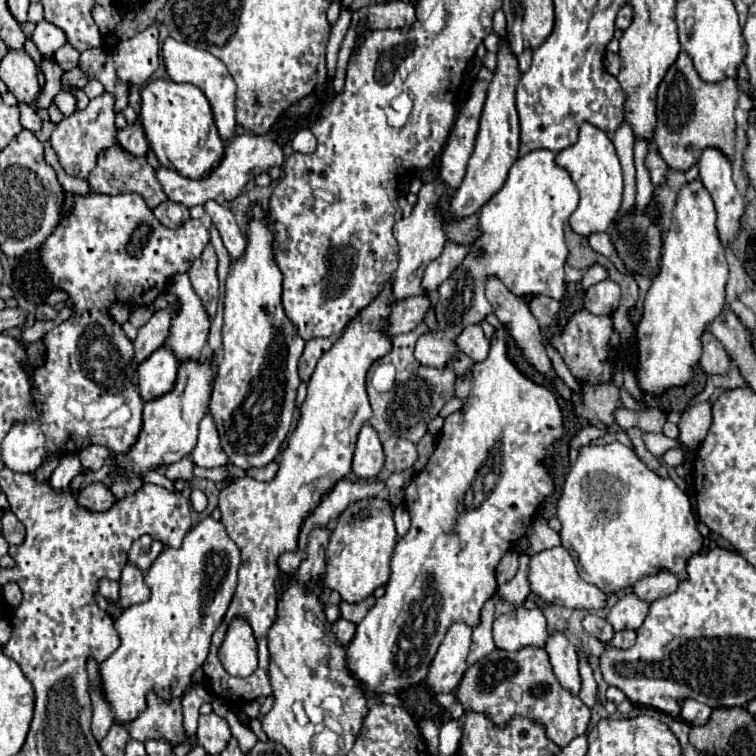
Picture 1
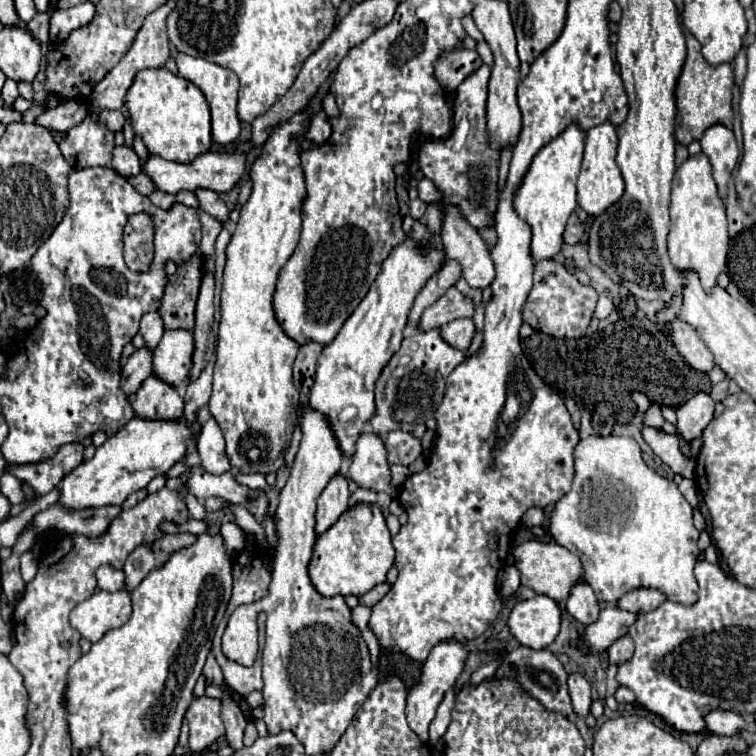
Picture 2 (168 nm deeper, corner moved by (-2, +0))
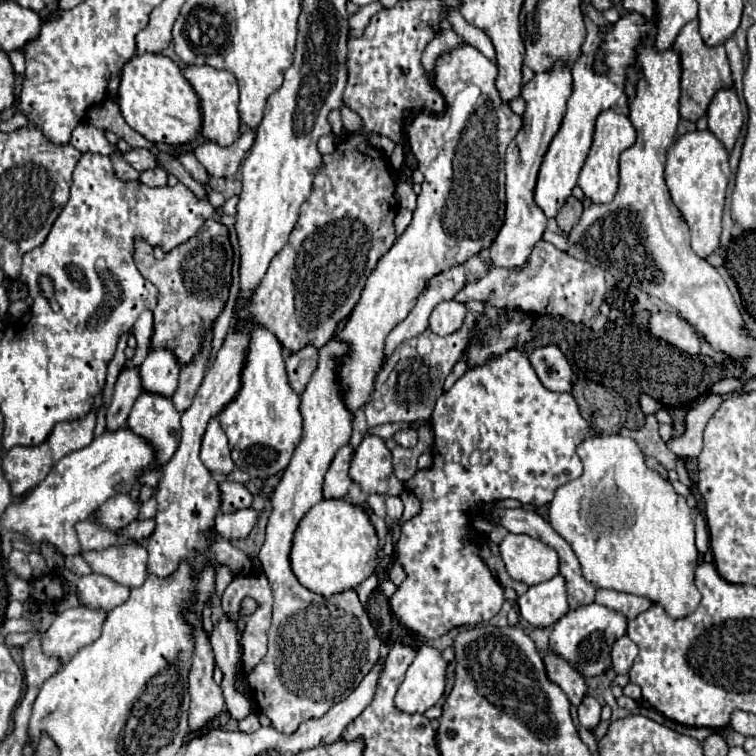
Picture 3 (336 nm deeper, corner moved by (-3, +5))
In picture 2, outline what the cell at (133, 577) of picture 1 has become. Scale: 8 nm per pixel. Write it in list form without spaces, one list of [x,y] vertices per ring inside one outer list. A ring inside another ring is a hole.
[[[123,588],[115,594],[103,594],[103,592],[93,594],[91,598],[75,606],[69,620],[71,620],[71,626],[79,630],[83,638],[97,642],[107,630],[113,630],[125,624],[131,612],[133,612],[131,594],[127,592],[127,588]]]

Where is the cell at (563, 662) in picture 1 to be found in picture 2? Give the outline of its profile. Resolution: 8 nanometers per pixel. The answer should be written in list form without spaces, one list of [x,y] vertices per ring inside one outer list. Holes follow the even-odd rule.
[[[569,674],[569,696],[573,702],[573,710],[579,716],[587,716],[589,714],[589,706],[591,706],[591,686],[589,682],[581,676],[581,674]]]

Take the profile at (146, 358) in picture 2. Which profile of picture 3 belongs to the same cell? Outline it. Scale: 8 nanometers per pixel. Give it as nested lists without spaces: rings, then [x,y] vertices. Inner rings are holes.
[[[138,367],[122,371],[118,375],[112,401],[106,409],[106,429],[108,431],[116,431],[126,425],[128,413],[140,393],[142,393],[142,387],[138,381]]]

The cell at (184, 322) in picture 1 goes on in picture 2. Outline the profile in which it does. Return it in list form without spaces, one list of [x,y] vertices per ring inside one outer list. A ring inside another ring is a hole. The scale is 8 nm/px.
[[[165,330],[153,354],[153,372],[161,374],[165,382],[173,382],[173,386],[183,386],[193,366],[193,350],[195,340],[191,330]]]

